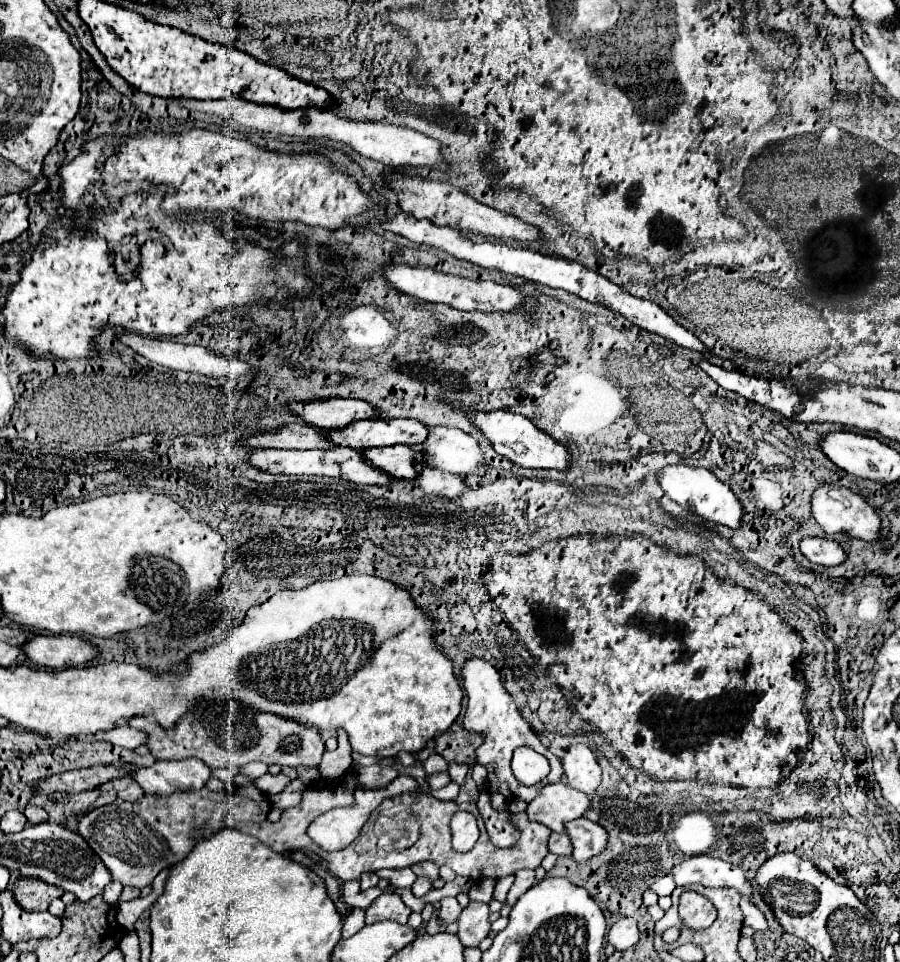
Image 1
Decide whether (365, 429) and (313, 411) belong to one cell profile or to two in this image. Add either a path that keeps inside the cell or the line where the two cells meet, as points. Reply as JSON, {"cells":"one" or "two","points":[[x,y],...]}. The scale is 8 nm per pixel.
{"cells":"two","points":[[326,432],[329,432],[330,430],[341,430],[341,427],[349,426],[349,423],[359,422],[361,419],[381,419],[381,417]]}

